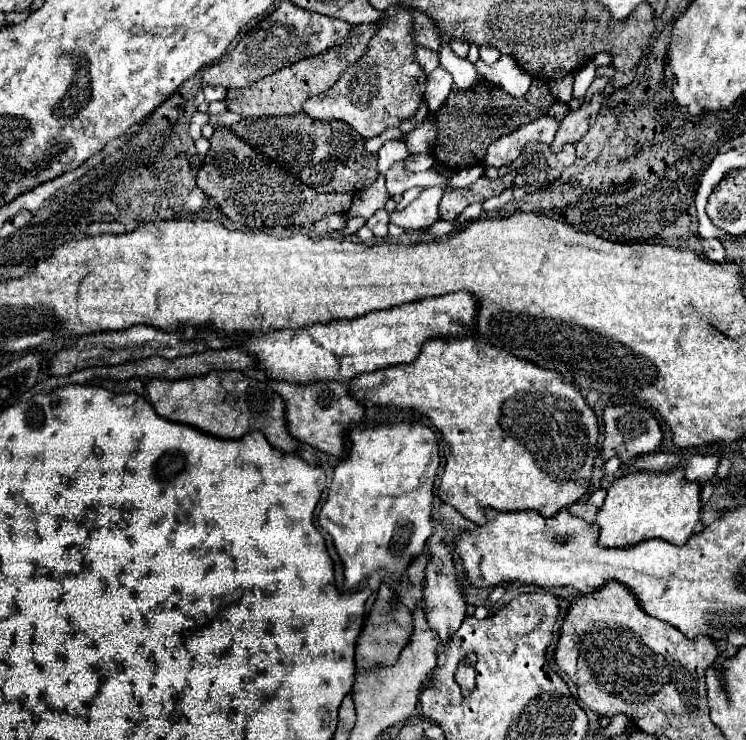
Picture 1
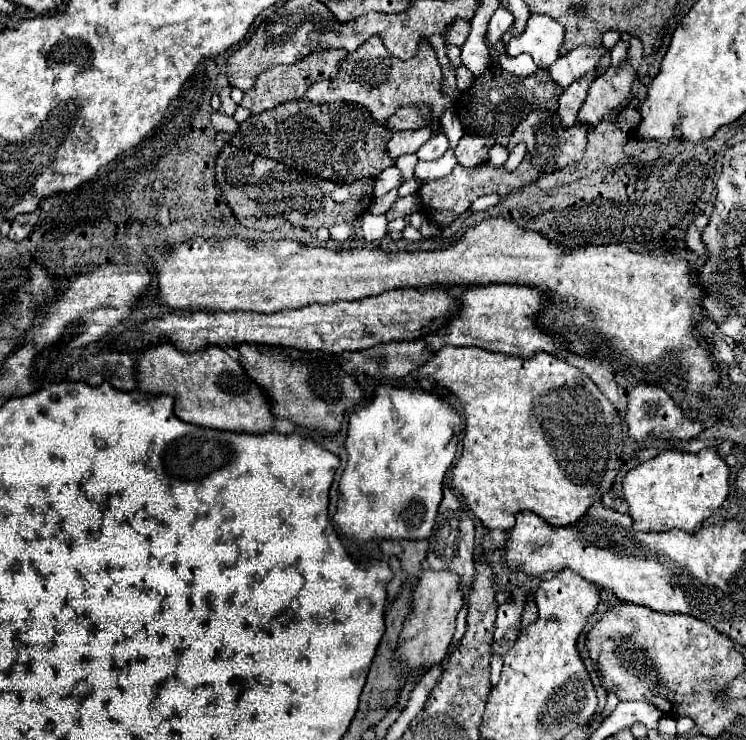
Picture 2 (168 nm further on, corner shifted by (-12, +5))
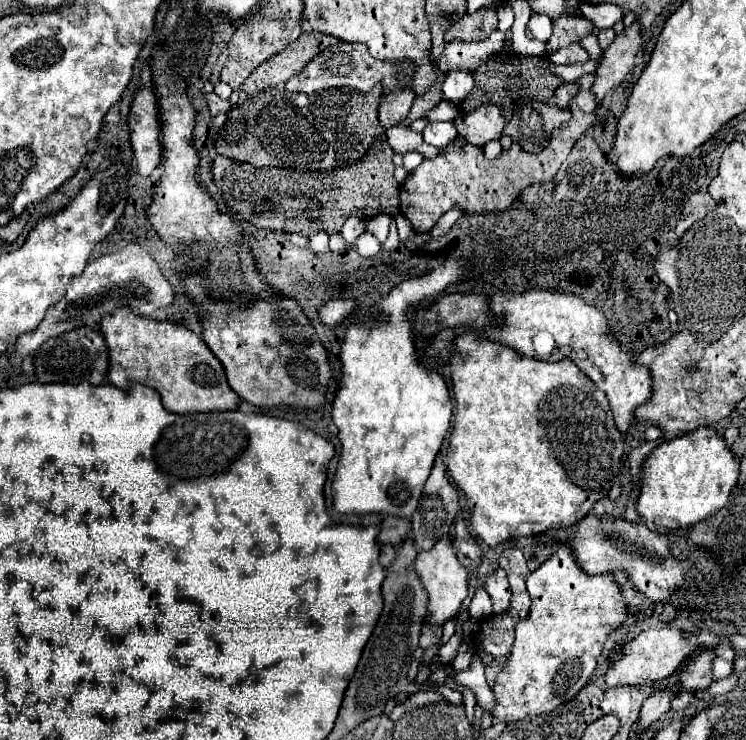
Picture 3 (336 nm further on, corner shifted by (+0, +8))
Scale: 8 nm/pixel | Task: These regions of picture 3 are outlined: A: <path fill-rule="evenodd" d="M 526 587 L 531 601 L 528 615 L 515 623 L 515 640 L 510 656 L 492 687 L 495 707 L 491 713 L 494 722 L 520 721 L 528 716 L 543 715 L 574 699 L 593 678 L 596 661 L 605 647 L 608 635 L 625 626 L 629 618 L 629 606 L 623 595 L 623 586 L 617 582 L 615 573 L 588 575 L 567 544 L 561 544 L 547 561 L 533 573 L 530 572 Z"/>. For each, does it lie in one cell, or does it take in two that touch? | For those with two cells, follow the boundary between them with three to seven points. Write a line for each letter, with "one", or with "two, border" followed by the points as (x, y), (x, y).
A: one

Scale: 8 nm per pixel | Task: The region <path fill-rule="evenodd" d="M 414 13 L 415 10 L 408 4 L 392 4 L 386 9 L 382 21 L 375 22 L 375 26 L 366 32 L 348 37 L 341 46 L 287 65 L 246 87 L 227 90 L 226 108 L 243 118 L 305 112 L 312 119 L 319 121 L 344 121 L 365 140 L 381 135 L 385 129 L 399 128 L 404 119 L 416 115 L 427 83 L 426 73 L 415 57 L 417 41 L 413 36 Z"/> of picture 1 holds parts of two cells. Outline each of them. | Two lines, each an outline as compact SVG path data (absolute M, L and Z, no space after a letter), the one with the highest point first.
M405 3L392 4L386 9L381 25L368 42L366 54L347 67L328 91L305 99L303 112L319 121L344 121L365 140L381 135L385 129L399 128L404 119L414 117L427 83L426 73L415 57L414 13L413 7Z
M375 22L375 26L366 32L348 37L347 41L344 41L339 47L287 65L276 73L259 79L246 87L227 90L226 108L236 114L238 113L243 118L294 115L303 112L302 107L305 99L328 91L336 81L339 81L347 67L366 54L368 42L376 34L381 22Z

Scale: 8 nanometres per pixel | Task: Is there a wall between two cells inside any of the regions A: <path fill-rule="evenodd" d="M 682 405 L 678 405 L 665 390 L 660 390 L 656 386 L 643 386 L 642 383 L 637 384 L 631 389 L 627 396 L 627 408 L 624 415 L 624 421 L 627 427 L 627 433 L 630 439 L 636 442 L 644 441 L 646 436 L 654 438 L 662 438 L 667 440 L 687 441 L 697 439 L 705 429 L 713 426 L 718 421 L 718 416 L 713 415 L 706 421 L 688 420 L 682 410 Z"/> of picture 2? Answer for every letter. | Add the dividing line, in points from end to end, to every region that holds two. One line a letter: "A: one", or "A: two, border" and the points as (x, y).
A: one

